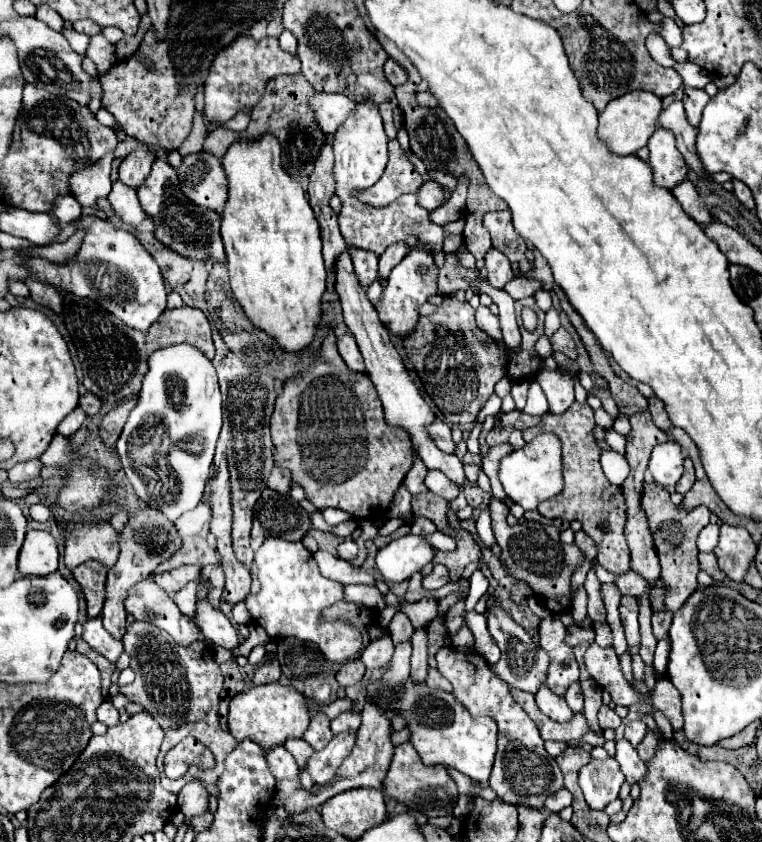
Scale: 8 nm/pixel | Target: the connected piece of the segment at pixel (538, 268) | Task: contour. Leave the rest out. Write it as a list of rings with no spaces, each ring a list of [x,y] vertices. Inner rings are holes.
[[[536,256],[534,268],[528,274],[524,274],[524,278],[542,282],[542,290],[552,290],[550,286],[554,286],[554,278],[552,278],[552,272],[550,272],[550,266],[542,256]]]

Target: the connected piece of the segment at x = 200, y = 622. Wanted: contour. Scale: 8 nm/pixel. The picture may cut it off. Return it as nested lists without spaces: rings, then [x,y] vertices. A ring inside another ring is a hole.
[[[204,596],[196,602],[194,622],[200,628],[200,632],[206,636],[206,640],[210,640],[218,646],[224,646],[226,650],[232,650],[238,646],[238,634],[236,634],[232,622],[222,614],[220,608],[214,608],[208,602],[208,596]]]

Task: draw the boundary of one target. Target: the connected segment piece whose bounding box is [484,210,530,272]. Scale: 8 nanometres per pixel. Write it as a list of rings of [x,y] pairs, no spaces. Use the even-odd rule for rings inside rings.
[[[502,210],[502,212],[488,212],[484,216],[484,226],[488,228],[490,236],[492,236],[492,246],[496,250],[500,250],[502,254],[508,256],[508,260],[520,266],[520,270],[528,270],[528,260],[526,260],[526,242],[516,234],[514,226],[512,226],[512,216],[510,210]]]

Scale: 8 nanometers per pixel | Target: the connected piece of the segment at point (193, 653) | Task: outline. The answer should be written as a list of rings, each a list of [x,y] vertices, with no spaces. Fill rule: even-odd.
[[[130,622],[126,626],[124,634],[124,650],[130,654],[130,668],[136,672],[136,678],[132,684],[122,686],[120,692],[128,696],[132,702],[142,704],[144,710],[158,720],[158,724],[164,730],[164,742],[160,748],[158,760],[164,758],[164,754],[174,748],[182,738],[194,736],[198,742],[202,742],[210,752],[214,754],[216,766],[210,770],[194,770],[188,772],[178,780],[170,780],[166,776],[161,777],[161,784],[170,792],[180,792],[180,788],[192,782],[194,778],[200,778],[204,782],[216,782],[218,776],[224,770],[224,756],[232,752],[232,748],[238,744],[238,740],[220,728],[218,722],[218,702],[220,692],[224,684],[224,676],[220,666],[212,658],[212,646],[206,642],[194,642],[190,646],[176,644],[164,630],[156,628],[148,622]]]

